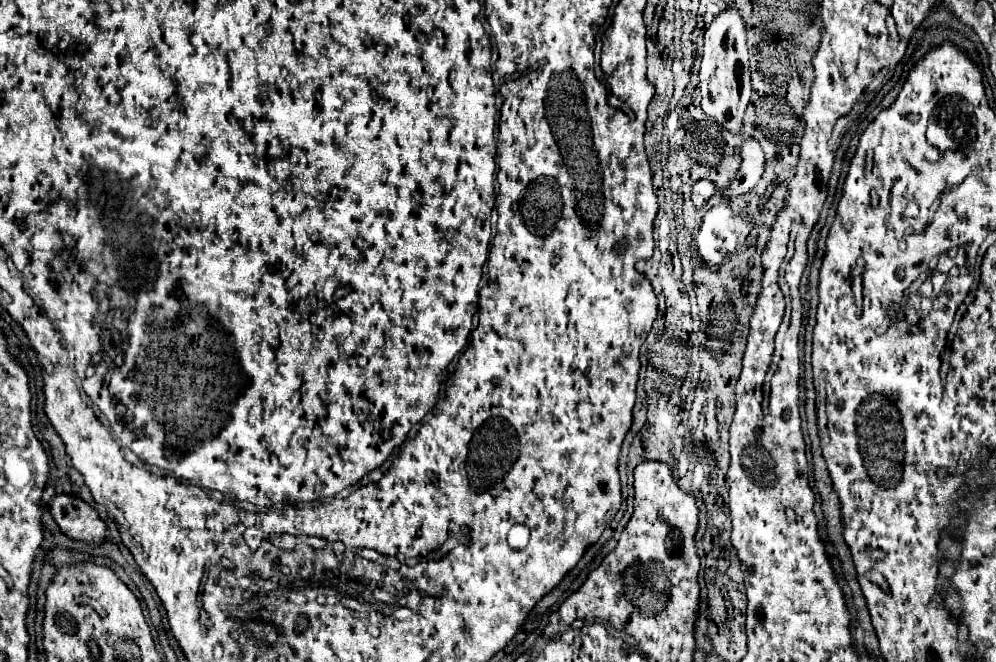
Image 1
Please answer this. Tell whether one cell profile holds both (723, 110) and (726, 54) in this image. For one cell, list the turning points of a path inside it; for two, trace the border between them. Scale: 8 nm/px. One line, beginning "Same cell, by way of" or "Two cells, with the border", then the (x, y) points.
Same cell, by way of (722, 81)

